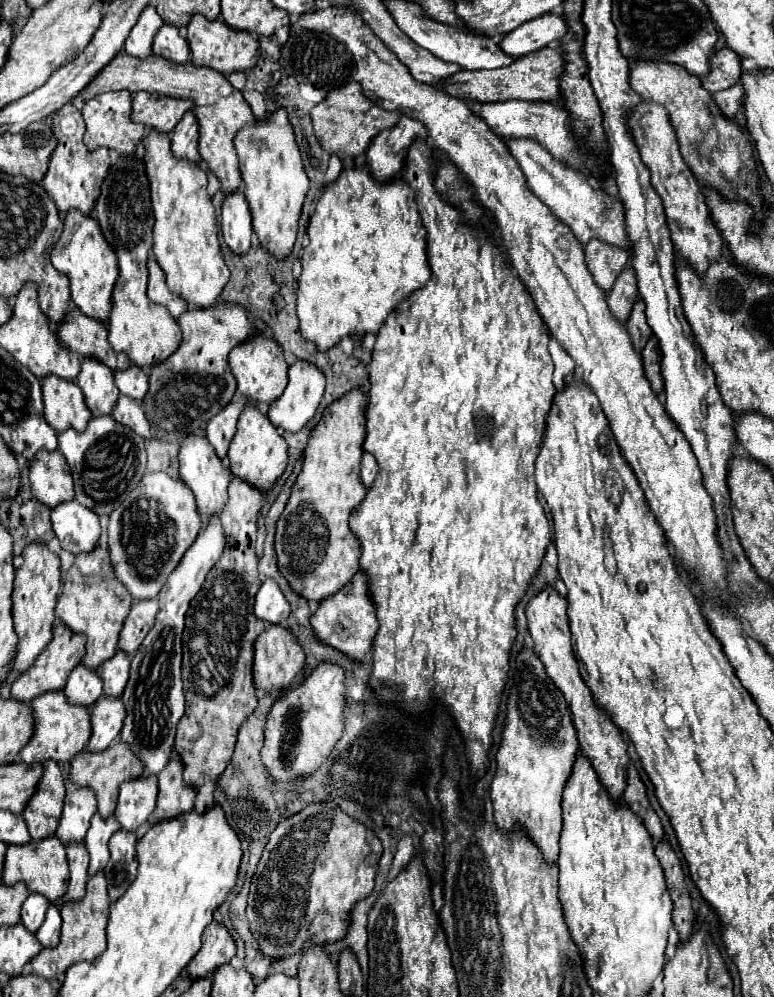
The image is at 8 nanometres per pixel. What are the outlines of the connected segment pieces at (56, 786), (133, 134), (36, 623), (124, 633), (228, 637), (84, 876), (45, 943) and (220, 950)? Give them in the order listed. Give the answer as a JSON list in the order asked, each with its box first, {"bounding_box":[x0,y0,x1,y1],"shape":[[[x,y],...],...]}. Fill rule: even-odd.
[{"bounding_box":[22,761,64,841],"shape":[[[44,761],[44,777],[38,783],[34,797],[28,801],[22,817],[34,841],[52,837],[64,805],[64,777],[54,761]]]},{"bounding_box":[82,91,146,157],"shape":[[[110,91],[88,99],[82,109],[82,117],[86,123],[86,135],[84,135],[86,147],[90,151],[96,151],[98,147],[114,149],[118,155],[124,155],[124,157],[134,155],[136,147],[140,145],[140,139],[146,133],[146,127],[134,123],[130,115],[132,115],[132,93],[128,91]]]},{"bounding_box":[4,543,60,685],"shape":[[[30,543],[22,551],[24,563],[20,569],[16,569],[16,581],[14,581],[14,593],[12,593],[12,617],[14,617],[14,631],[18,635],[18,655],[14,659],[14,669],[10,671],[4,685],[10,685],[16,681],[16,677],[26,671],[36,657],[42,653],[42,649],[52,639],[52,621],[54,621],[54,607],[60,593],[60,557],[48,549],[46,543]]]},{"bounding_box":[118,599,158,655],"shape":[[[150,599],[150,601],[134,601],[130,607],[130,613],[124,621],[124,627],[120,631],[120,641],[118,647],[122,651],[126,651],[128,655],[132,655],[140,643],[144,641],[144,637],[148,635],[148,631],[154,625],[156,613],[158,613],[158,601]]]},{"bounding_box":[150,477,266,823],"shape":[[[234,477],[228,487],[228,503],[224,505],[222,513],[218,515],[222,521],[222,527],[226,531],[226,547],[212,569],[212,573],[206,577],[198,599],[192,601],[188,615],[186,615],[186,627],[182,633],[182,679],[184,679],[184,697],[186,697],[186,713],[182,721],[178,721],[176,741],[174,741],[174,753],[166,769],[158,773],[158,801],[156,809],[152,813],[150,823],[160,823],[166,819],[174,819],[180,813],[188,813],[194,809],[196,791],[206,779],[216,781],[220,773],[226,769],[226,765],[232,759],[234,743],[238,735],[238,727],[246,721],[246,717],[256,709],[256,689],[252,683],[252,661],[254,661],[254,641],[256,637],[266,629],[266,623],[256,619],[254,615],[254,595],[260,589],[260,577],[258,577],[258,557],[254,553],[256,545],[256,519],[262,505],[262,493],[254,487],[250,487],[246,481]],[[200,663],[206,665],[210,677],[200,679]]]},{"bounding_box":[62,843,88,901],"shape":[[[84,843],[66,845],[66,859],[70,867],[70,885],[62,901],[78,901],[84,895],[88,881],[88,851]]]},{"bounding_box":[36,905,60,947],"shape":[[[50,905],[48,913],[46,913],[46,921],[42,923],[42,927],[38,929],[36,937],[42,943],[42,947],[54,947],[60,941],[60,911],[56,905]]]},{"bounding_box":[186,921,236,979],"shape":[[[212,921],[202,935],[202,947],[188,963],[186,973],[190,979],[202,979],[212,975],[220,965],[226,965],[236,955],[236,945],[226,931],[226,927],[218,921]]]}]

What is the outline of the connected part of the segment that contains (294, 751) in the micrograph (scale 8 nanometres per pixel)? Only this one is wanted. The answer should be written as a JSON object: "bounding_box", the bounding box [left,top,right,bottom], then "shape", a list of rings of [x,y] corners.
{"bounding_box":[262,663,344,781],"shape":[[[332,663],[318,665],[302,685],[282,691],[268,713],[266,741],[262,747],[262,761],[276,781],[296,781],[298,777],[316,771],[328,759],[344,731],[344,693],[344,671]]]}

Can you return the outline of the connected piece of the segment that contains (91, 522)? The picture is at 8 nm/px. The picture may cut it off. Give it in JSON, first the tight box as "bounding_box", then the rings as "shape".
{"bounding_box":[52,501,100,555],"shape":[[[64,501],[52,509],[52,529],[62,549],[74,555],[92,551],[100,539],[98,515],[78,501]]]}

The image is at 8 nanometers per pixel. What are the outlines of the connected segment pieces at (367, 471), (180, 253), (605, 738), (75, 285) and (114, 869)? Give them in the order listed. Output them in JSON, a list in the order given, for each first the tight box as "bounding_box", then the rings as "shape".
[{"bounding_box":[360,453,378,489],"shape":[[[364,453],[362,455],[362,463],[360,463],[360,481],[366,489],[370,489],[370,485],[374,483],[376,479],[376,473],[378,473],[378,463],[376,459],[370,455],[370,453]]]},{"bounding_box":[144,129,230,307],"shape":[[[156,129],[144,139],[144,161],[156,219],[152,229],[152,251],[166,273],[166,283],[176,295],[196,307],[216,305],[230,271],[220,253],[216,213],[206,193],[206,171],[200,165],[190,165],[190,161],[178,161],[178,157],[170,153],[170,135],[158,133]]]},{"bounding_box":[526,587,628,801],"shape":[[[546,587],[536,597],[530,599],[530,605],[526,607],[526,617],[528,617],[528,631],[532,635],[534,649],[540,657],[540,661],[546,665],[548,677],[562,691],[562,695],[568,703],[568,709],[572,713],[572,721],[574,721],[580,749],[582,749],[580,753],[590,761],[600,783],[606,787],[608,795],[614,801],[620,801],[622,793],[626,789],[626,769],[628,769],[626,743],[622,739],[622,731],[612,723],[612,719],[606,713],[596,709],[592,693],[580,677],[578,661],[576,661],[574,649],[572,649],[572,635],[570,635],[570,627],[568,627],[566,599],[562,599],[554,587]]]},{"bounding_box":[52,211,118,323],"shape":[[[76,211],[66,215],[64,231],[52,251],[52,263],[70,279],[70,297],[74,305],[86,317],[106,323],[112,309],[112,289],[118,279],[118,257],[92,217],[84,217]]]},{"bounding_box":[104,829,136,901],"shape":[[[120,829],[110,837],[110,861],[104,869],[110,901],[116,901],[126,893],[136,877],[136,867],[136,835]]]}]

